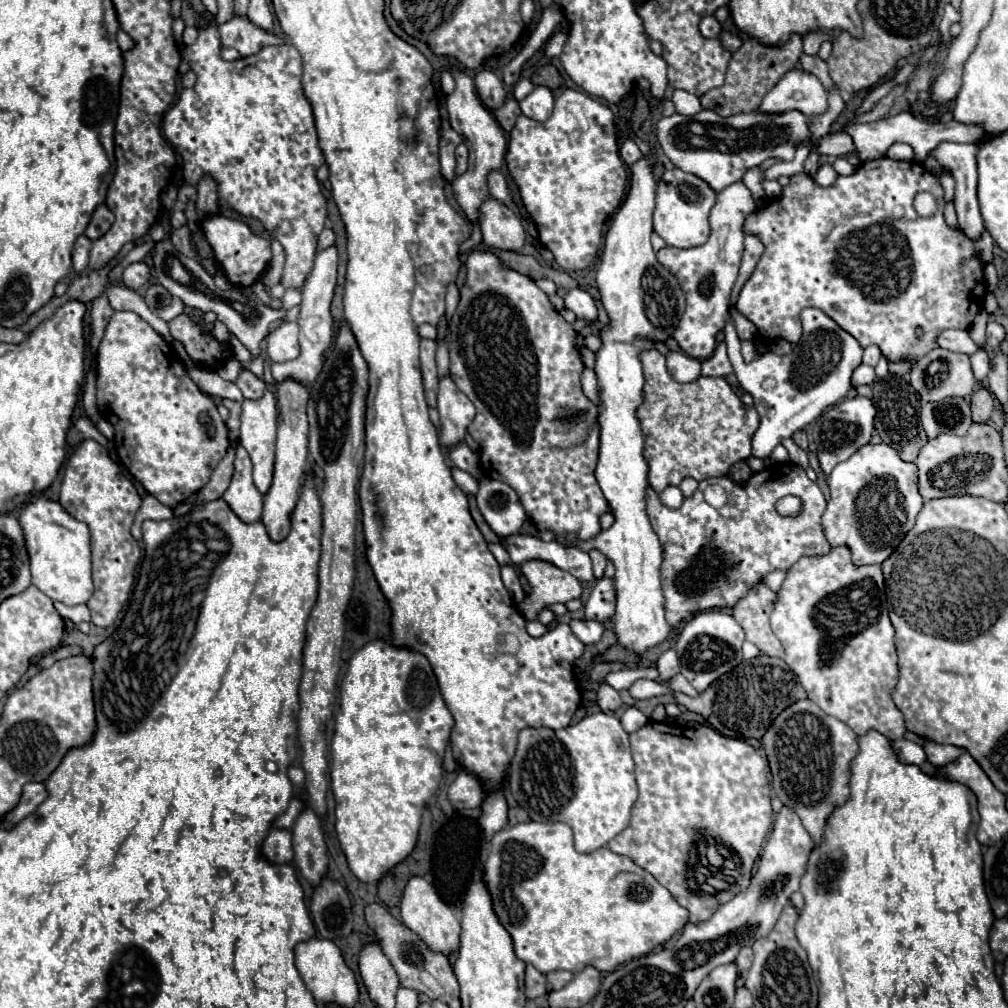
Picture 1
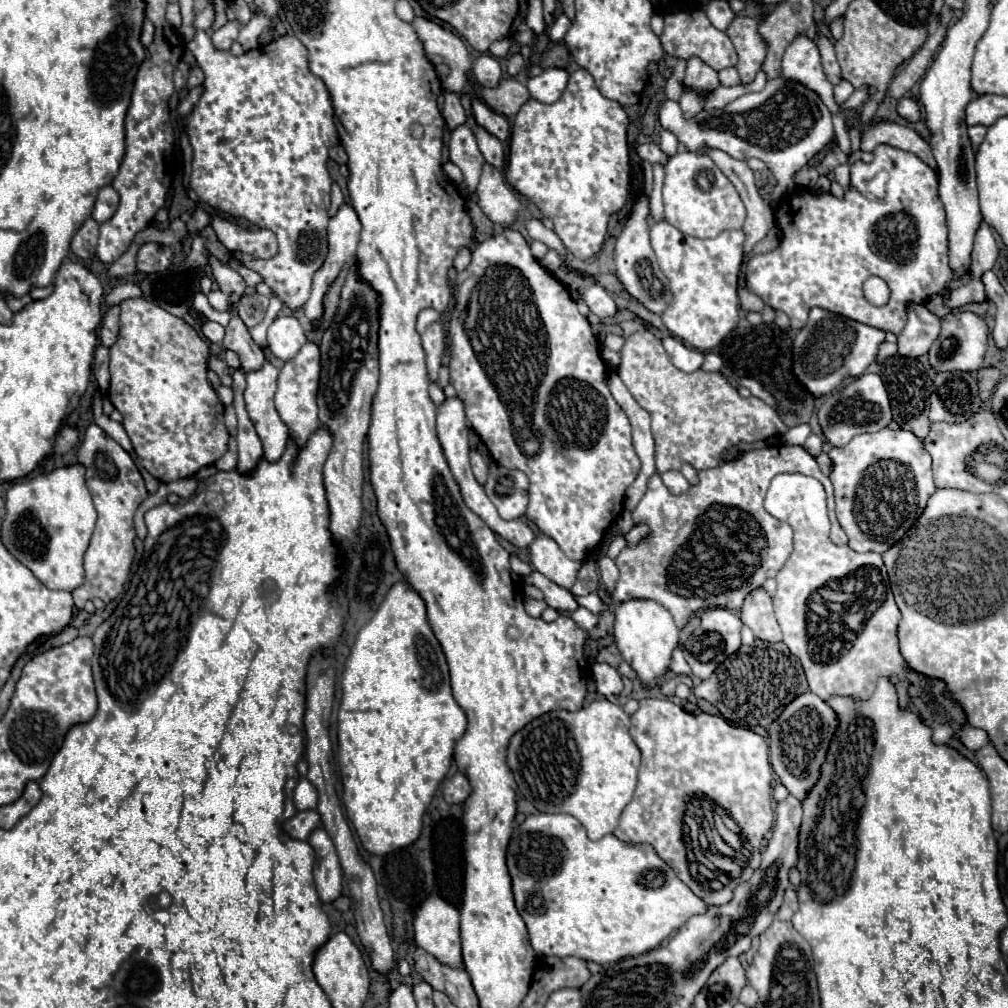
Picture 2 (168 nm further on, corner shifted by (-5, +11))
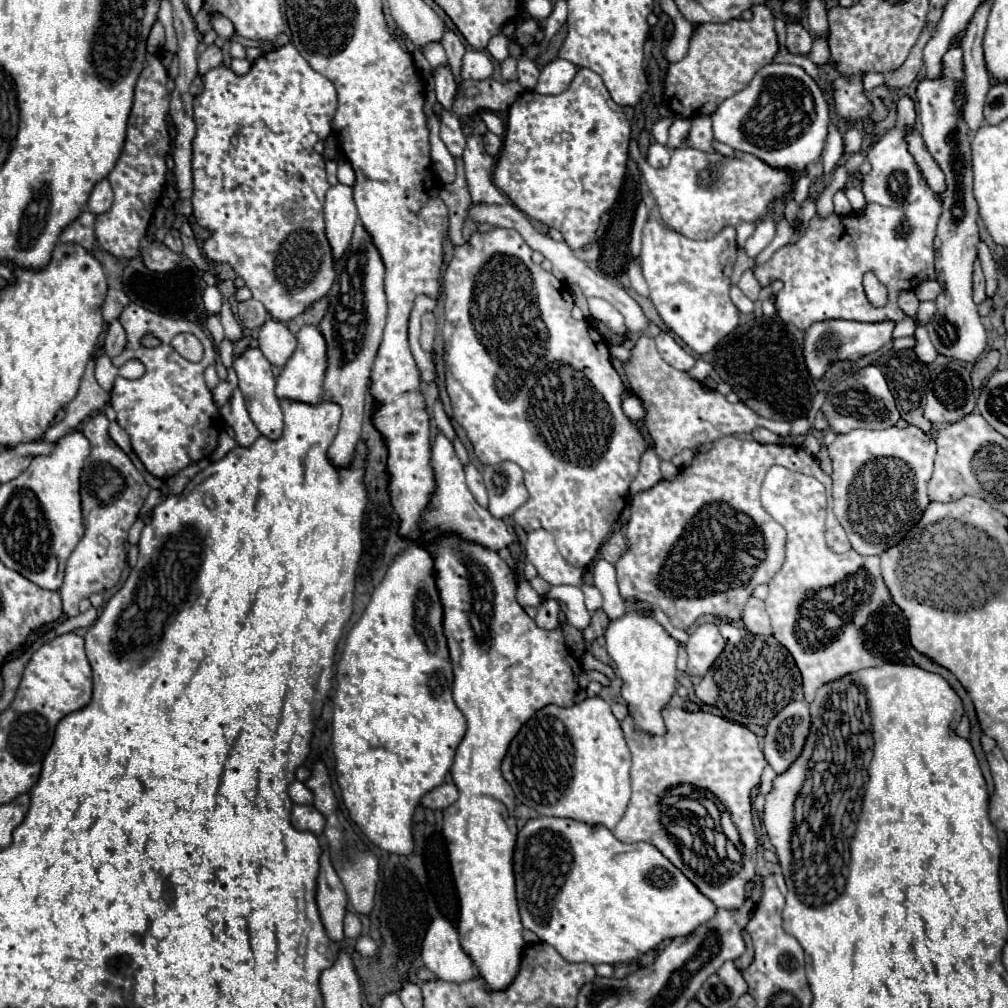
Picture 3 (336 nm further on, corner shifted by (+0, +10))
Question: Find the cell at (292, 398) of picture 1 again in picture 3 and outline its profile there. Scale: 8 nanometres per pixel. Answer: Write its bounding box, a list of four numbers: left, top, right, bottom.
[276,325,324,405]

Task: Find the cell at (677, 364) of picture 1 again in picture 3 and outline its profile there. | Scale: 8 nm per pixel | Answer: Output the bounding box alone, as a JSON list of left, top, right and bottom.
[656,331,696,371]

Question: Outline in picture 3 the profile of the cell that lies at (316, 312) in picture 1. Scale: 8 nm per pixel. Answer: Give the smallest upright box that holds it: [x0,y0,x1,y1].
[324,183,358,263]

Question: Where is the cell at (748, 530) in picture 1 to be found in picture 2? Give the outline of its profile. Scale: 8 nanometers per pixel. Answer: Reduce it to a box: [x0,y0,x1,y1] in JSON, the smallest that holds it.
[611,446,847,628]

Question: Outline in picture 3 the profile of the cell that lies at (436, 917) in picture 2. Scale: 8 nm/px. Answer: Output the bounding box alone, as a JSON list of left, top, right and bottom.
[420,917,476,983]

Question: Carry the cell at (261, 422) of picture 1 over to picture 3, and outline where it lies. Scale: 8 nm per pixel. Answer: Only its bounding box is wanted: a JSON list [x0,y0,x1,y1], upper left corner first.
[234,349,282,439]

